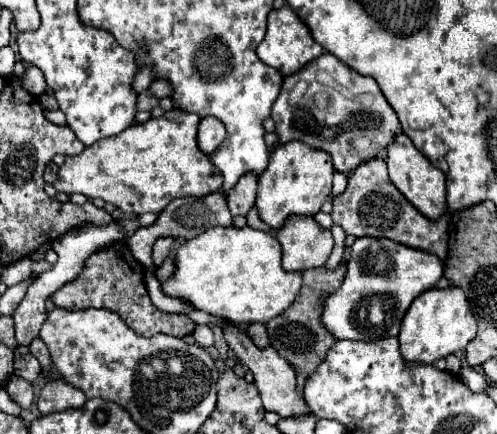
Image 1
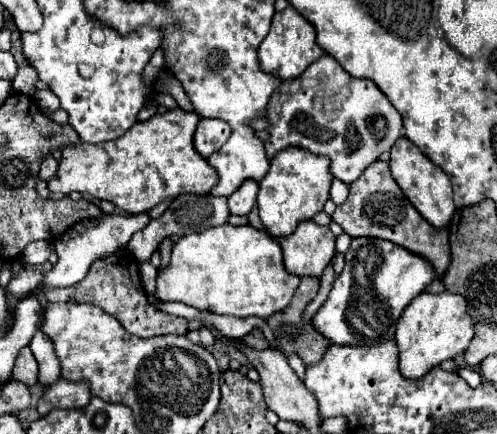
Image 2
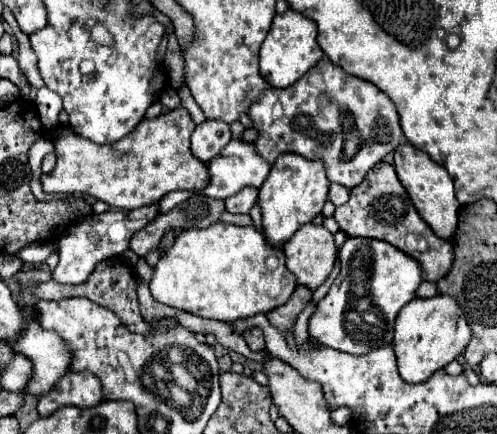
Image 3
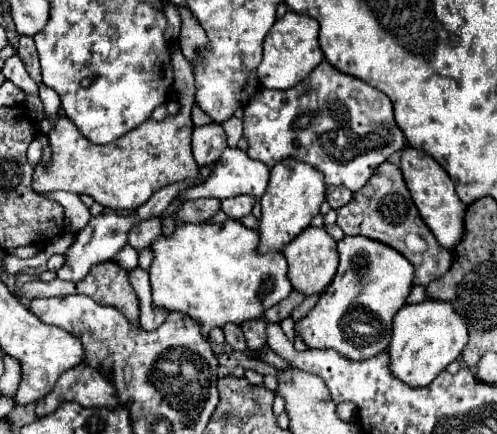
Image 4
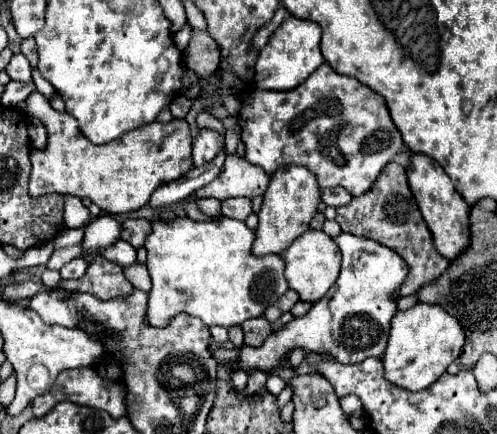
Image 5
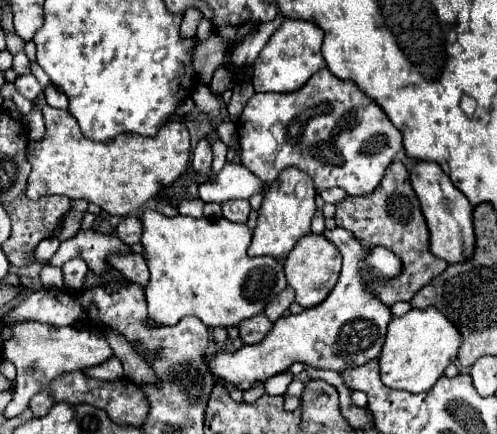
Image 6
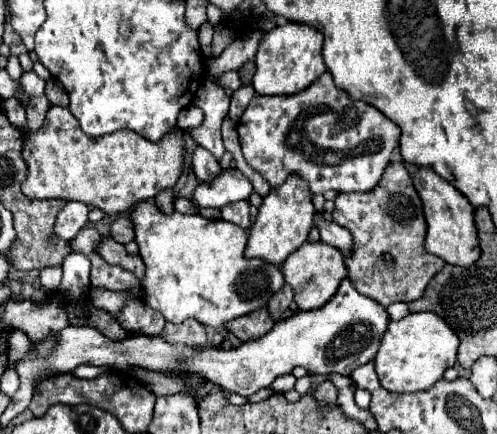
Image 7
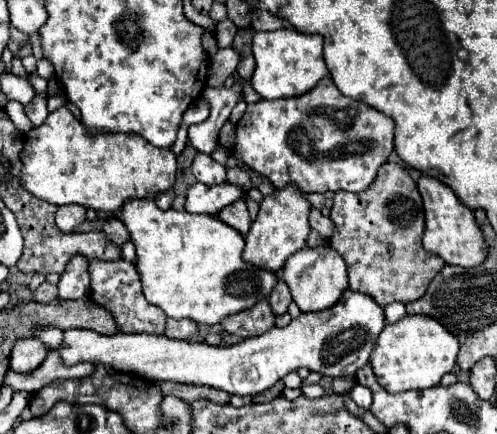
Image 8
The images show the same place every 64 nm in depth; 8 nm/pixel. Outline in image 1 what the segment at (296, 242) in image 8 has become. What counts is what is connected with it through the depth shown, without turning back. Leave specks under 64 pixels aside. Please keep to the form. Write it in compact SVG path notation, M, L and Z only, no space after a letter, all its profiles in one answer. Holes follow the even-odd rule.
M300 142L276 146L270 154L266 172L258 178L256 208L262 222L266 222L274 230L280 230L286 218L290 218L292 214L314 216L316 212L320 212L324 200L332 192L332 174L332 158L326 152L312 152L312 148Z

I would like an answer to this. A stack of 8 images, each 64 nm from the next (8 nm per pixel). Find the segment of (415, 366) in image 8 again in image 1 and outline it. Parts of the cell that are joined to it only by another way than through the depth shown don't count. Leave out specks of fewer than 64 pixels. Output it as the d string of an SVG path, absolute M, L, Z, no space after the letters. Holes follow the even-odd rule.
M430 288L410 304L400 326L400 352L408 364L432 364L440 358L456 354L468 346L476 336L476 320L470 312L468 300L460 288Z

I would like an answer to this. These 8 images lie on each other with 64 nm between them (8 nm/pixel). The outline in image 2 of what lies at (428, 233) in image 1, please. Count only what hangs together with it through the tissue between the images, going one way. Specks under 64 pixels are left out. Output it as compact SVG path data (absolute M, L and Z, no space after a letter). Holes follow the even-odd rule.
M378 160L376 164L370 164L364 170L364 176L360 176L360 180L356 180L350 186L348 200L336 208L332 220L336 224L340 224L344 228L344 232L352 238L368 236L368 238L390 240L390 242L406 248L408 252L422 256L424 260L428 260L432 264L436 278L444 278L444 272L450 264L448 232L436 230L418 214L418 210L410 204L410 200L404 196L404 192L392 178L388 162Z

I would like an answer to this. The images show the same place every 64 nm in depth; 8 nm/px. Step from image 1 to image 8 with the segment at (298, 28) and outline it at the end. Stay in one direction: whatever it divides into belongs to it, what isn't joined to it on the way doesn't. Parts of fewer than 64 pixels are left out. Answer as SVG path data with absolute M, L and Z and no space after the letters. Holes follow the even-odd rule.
M292 28L276 32L252 32L252 50L256 68L250 80L253 89L264 100L294 98L312 90L318 80L328 76L328 68L322 56L322 38L318 34L302 34Z

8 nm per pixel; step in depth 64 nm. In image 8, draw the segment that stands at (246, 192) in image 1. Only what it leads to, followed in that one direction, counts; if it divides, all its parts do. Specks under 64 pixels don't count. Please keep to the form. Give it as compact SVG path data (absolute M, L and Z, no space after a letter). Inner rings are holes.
M236 200L236 202L230 204L228 208L224 208L224 210L218 214L218 218L220 218L222 222L226 222L228 226L236 228L242 236L248 234L250 222L252 222L250 216L248 216L248 210L246 210L246 202L244 202L244 200Z

